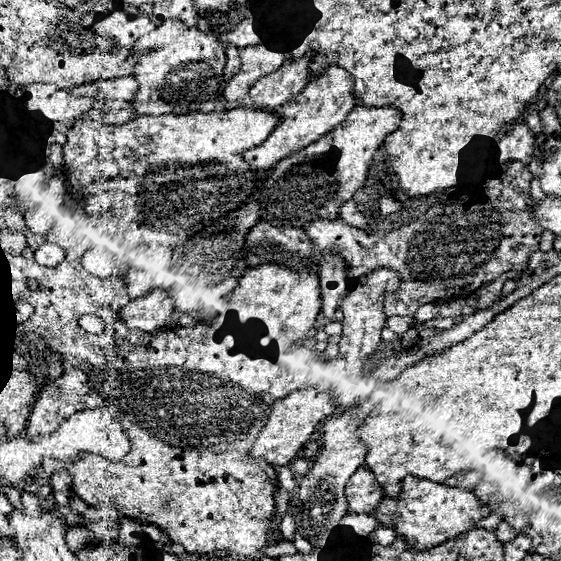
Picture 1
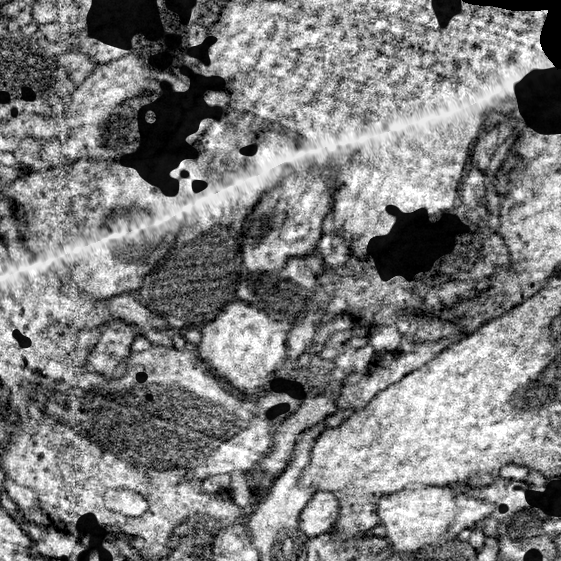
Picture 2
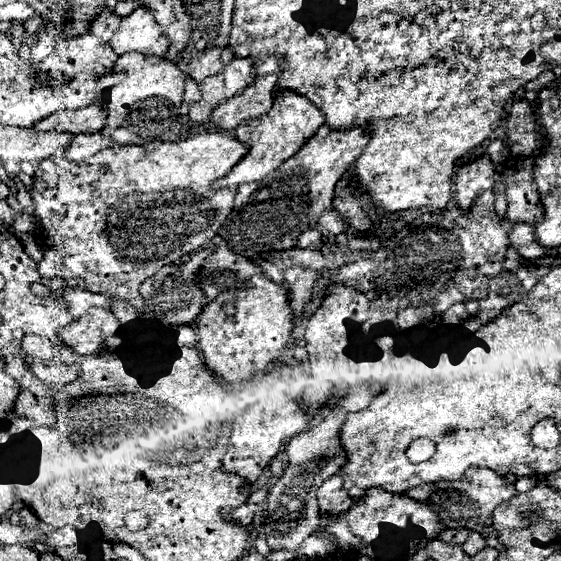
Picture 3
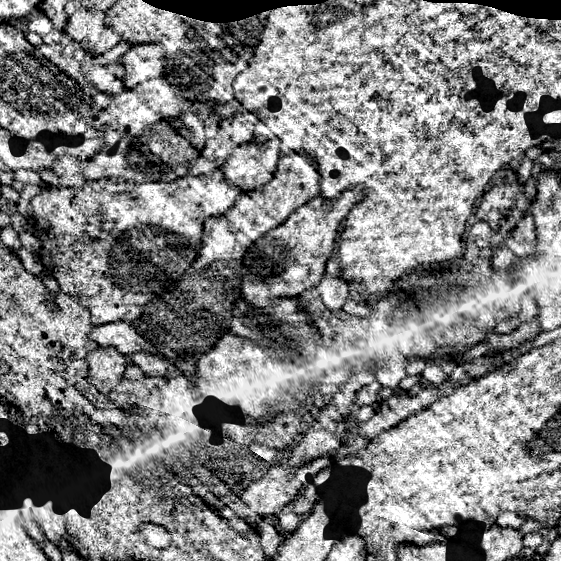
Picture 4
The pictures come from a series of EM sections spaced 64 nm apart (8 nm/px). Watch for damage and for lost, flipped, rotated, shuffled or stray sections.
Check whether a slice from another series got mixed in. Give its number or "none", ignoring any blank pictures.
none

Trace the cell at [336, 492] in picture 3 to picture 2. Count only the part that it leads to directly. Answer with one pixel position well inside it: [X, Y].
[319, 516]

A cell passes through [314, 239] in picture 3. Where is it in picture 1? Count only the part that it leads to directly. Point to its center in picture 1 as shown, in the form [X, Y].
[349, 213]

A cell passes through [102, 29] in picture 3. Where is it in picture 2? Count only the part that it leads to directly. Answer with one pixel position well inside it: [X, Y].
[79, 66]

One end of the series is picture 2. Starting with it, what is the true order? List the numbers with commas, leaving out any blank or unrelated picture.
2, 4, 1, 3

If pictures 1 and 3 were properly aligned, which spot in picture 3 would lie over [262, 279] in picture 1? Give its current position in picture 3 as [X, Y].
[226, 310]

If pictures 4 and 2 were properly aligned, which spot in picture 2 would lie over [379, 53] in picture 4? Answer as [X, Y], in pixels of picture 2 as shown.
[350, 13]

